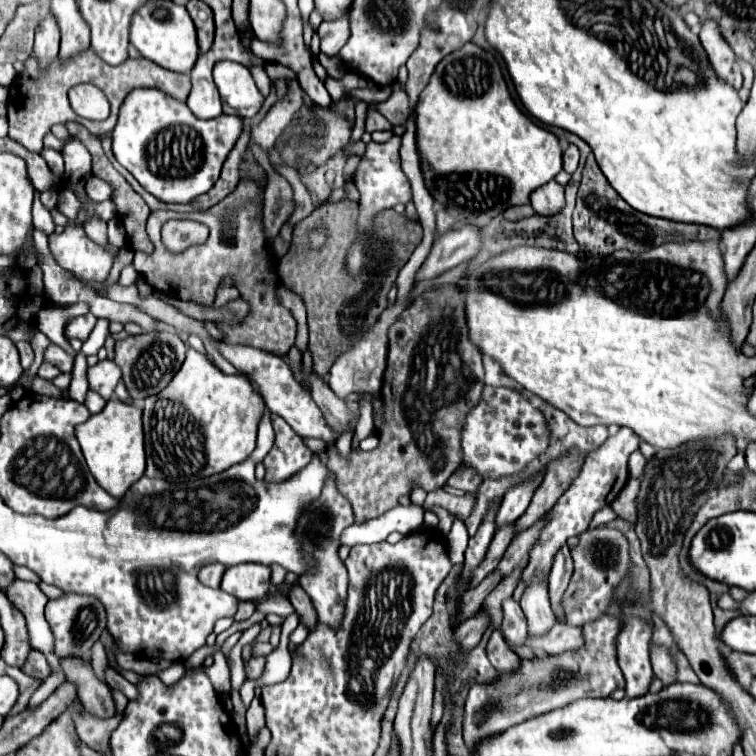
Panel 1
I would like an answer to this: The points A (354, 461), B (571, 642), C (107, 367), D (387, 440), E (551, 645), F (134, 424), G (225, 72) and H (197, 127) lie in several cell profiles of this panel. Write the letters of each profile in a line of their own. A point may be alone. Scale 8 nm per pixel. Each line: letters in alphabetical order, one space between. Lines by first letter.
A D
B E
C
F
G
H

